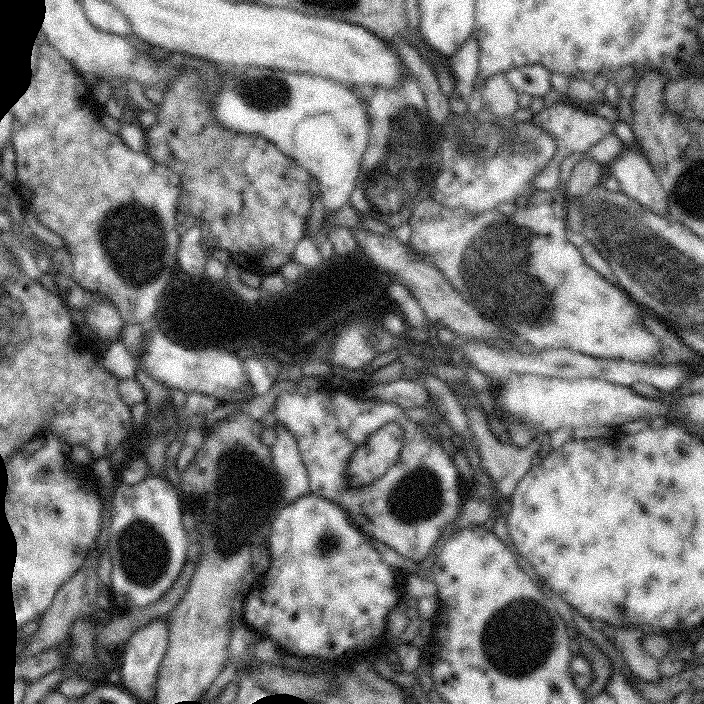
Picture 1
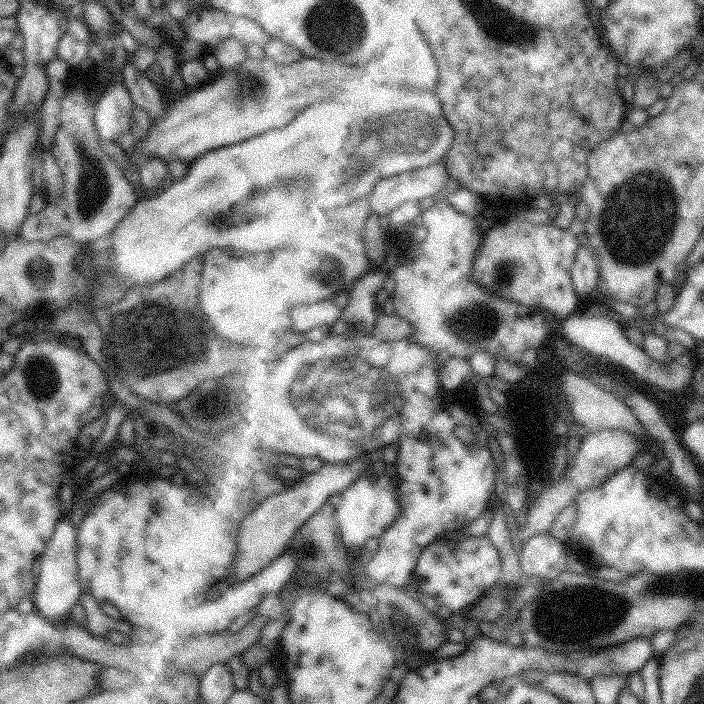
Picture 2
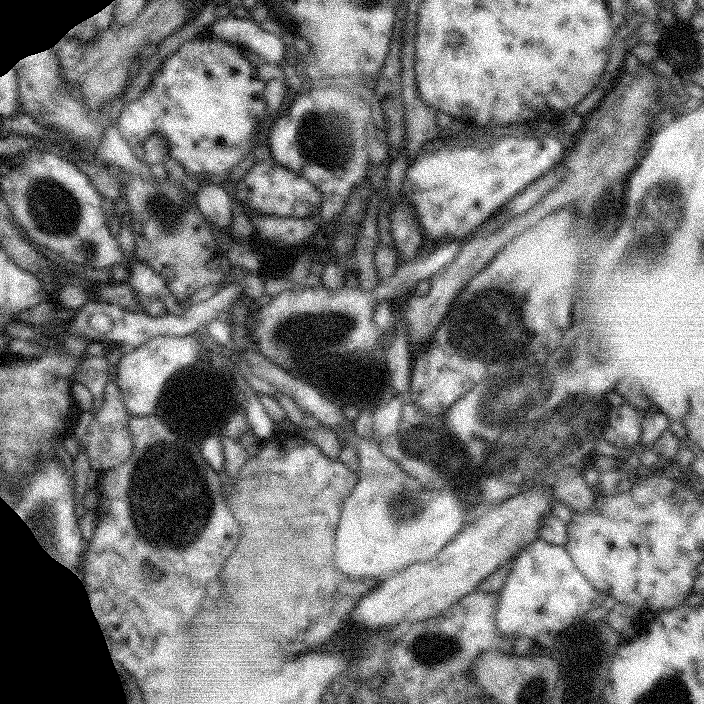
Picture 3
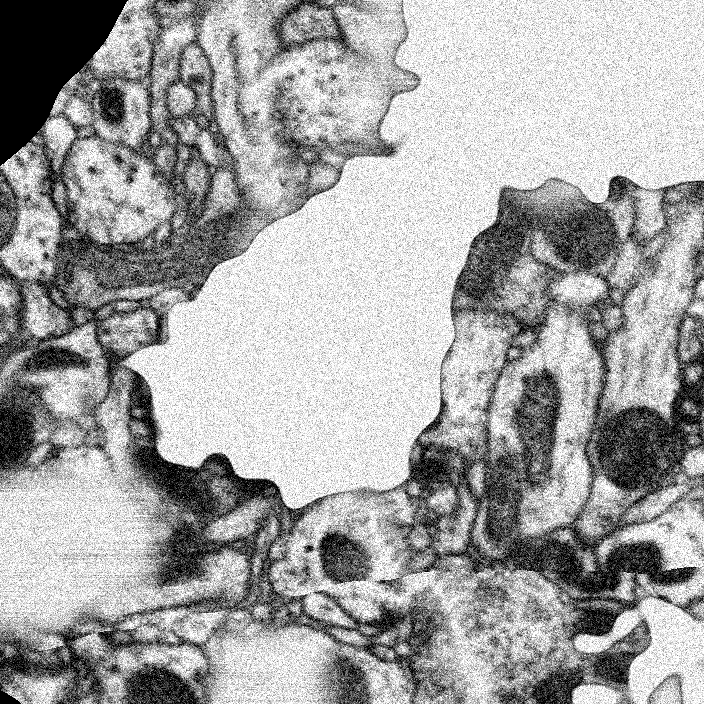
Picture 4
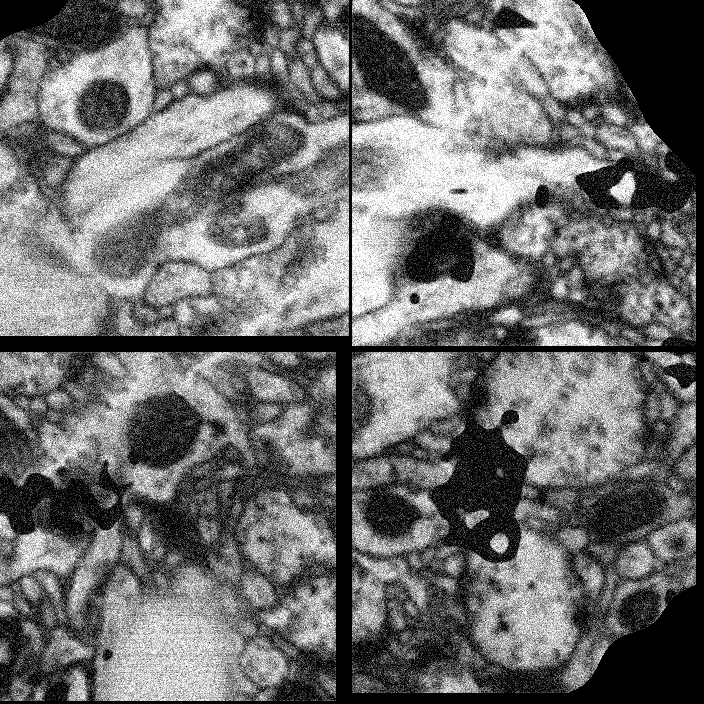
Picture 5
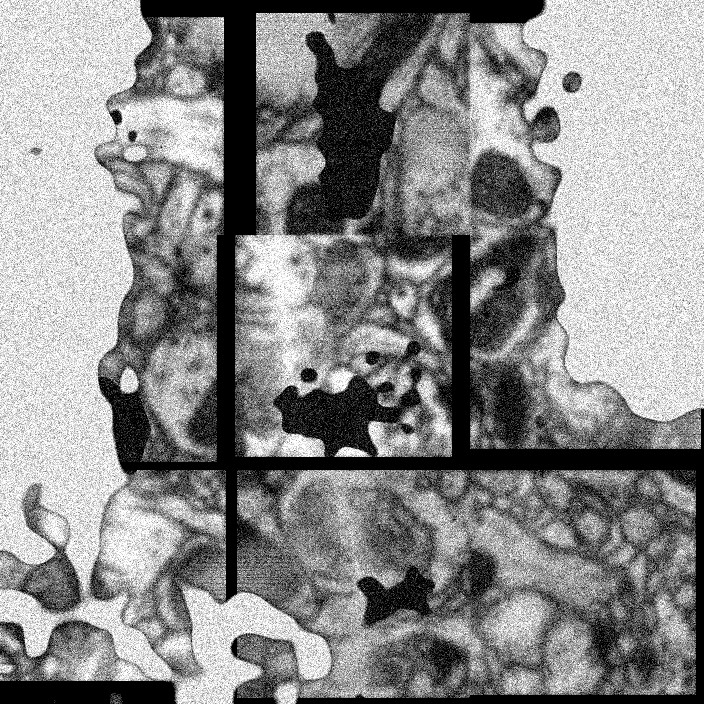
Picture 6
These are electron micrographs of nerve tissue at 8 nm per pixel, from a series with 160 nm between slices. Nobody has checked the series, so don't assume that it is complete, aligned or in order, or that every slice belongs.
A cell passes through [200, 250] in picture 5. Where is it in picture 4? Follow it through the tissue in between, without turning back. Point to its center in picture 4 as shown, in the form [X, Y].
[541, 416]

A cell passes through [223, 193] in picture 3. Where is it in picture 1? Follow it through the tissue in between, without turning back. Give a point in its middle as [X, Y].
[290, 471]

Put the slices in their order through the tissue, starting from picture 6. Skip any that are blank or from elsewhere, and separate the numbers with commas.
6, 4, 2, 5, 3, 1

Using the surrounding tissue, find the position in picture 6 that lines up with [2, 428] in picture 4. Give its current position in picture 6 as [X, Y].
[536, 271]

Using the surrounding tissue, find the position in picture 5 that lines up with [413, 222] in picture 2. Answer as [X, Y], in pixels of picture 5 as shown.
[188, 318]

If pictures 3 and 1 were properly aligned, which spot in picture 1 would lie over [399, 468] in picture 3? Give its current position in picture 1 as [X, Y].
[352, 174]

